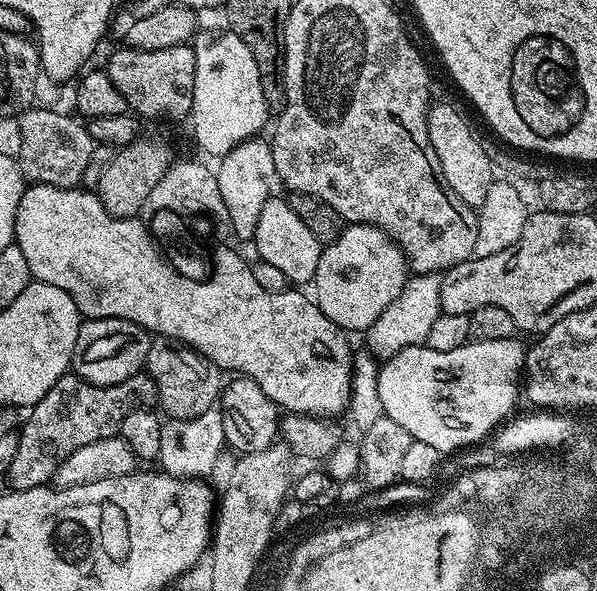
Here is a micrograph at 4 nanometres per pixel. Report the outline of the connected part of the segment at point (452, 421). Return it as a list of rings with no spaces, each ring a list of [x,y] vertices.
[[[518,338],[480,339],[448,351],[438,351],[426,345],[401,349],[401,353],[386,360],[379,368],[377,389],[381,393],[384,416],[397,421],[401,429],[411,434],[412,440],[425,441],[425,445],[433,445],[433,449],[441,453],[482,443],[515,411],[515,402],[521,399],[525,347],[519,342]]]

